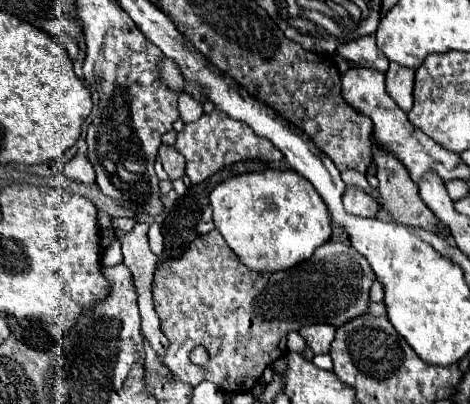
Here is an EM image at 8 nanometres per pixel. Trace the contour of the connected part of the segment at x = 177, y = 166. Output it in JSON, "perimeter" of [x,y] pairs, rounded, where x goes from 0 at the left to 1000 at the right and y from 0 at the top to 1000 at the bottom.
{"perimeter":[[[340,361],[336,391],[345,396],[345,411],[349,411],[353,431],[362,436],[362,446],[374,446],[374,441],[387,441],[391,436],[396,396],[387,391],[387,381],[379,381],[370,371],[370,361]]]}

